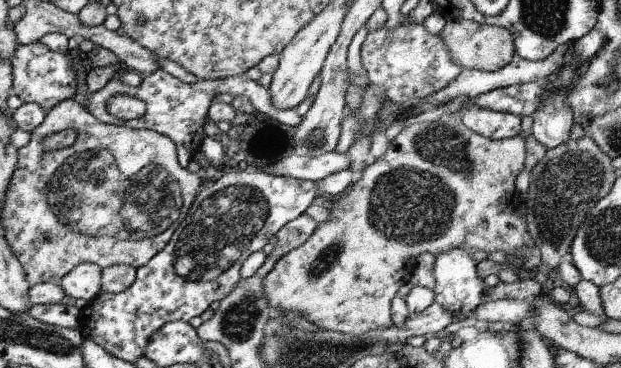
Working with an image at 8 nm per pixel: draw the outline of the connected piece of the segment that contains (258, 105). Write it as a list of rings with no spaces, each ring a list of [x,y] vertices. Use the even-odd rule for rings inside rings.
[[[74,37],[67,39],[67,50],[70,52],[73,69],[75,70],[75,80],[77,81],[77,90],[75,99],[86,100],[86,110],[89,111],[99,122],[129,127],[130,129],[149,129],[150,131],[159,133],[171,139],[176,148],[176,157],[181,168],[186,168],[186,164],[192,160],[193,156],[199,151],[200,143],[204,138],[202,126],[205,120],[207,107],[212,103],[216,94],[227,94],[235,97],[242,96],[244,100],[248,100],[255,114],[267,115],[271,119],[277,120],[281,124],[295,126],[299,124],[300,116],[297,116],[295,108],[284,111],[273,108],[271,104],[268,90],[256,84],[255,81],[248,79],[243,75],[235,75],[224,79],[197,79],[193,83],[182,83],[181,80],[173,77],[171,74],[162,69],[155,69],[147,75],[143,75],[141,82],[132,87],[121,82],[121,75],[127,72],[126,68],[117,69],[110,78],[98,91],[92,92],[90,95],[85,90],[86,74],[90,70],[86,53],[78,48],[78,40]],[[121,93],[128,94],[132,97],[140,98],[145,104],[146,109],[141,118],[131,119],[130,121],[122,121],[113,118],[109,113],[106,102],[111,95]]]

